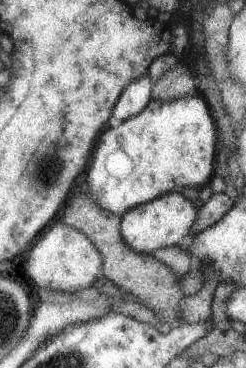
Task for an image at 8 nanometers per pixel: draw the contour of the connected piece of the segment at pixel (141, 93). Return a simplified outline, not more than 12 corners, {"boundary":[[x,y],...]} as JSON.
{"boundary":[[148,73],[123,89],[112,125],[141,113],[151,100]]}

